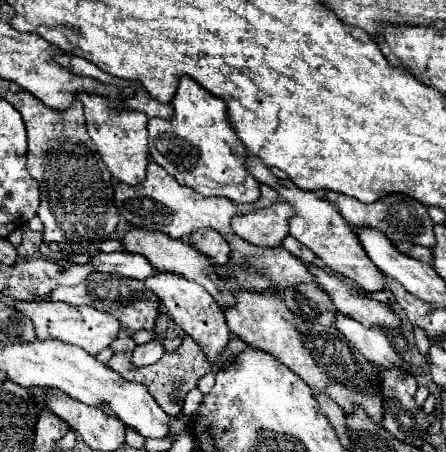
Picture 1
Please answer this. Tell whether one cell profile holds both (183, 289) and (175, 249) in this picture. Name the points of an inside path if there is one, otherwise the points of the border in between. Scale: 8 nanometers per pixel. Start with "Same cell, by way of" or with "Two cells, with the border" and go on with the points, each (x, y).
Two cells, with the border (157, 270), (179, 273), (190, 281), (195, 281), (198, 285), (202, 285), (223, 308)

